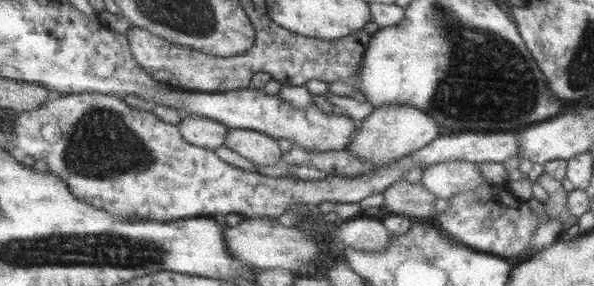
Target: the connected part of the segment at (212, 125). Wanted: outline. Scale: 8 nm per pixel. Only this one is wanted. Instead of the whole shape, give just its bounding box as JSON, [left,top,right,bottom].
[180,115,234,151]

